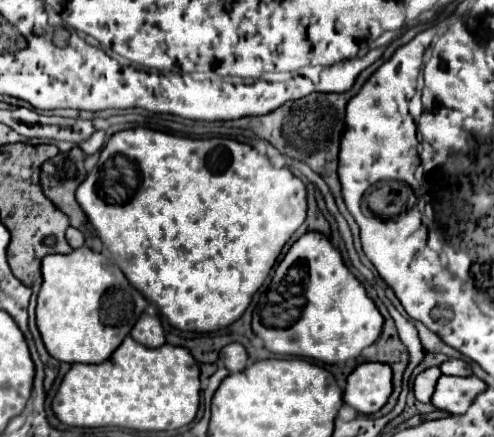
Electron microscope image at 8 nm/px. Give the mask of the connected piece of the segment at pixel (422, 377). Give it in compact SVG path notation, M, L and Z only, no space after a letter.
M428 368L428 370L424 370L422 374L416 376L416 380L414 380L414 396L416 396L418 402L430 404L430 398L434 394L434 386L436 386L440 376L442 376L440 368Z

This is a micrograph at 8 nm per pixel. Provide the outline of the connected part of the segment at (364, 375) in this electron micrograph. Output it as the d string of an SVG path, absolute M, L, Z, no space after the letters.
M364 362L348 376L344 402L362 414L378 412L392 394L392 368L384 362Z

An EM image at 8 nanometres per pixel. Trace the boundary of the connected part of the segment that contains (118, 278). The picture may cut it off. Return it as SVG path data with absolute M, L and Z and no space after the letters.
M88 246L76 248L72 254L50 254L42 260L42 288L38 294L36 322L50 356L62 362L86 362L96 364L112 356L112 352L130 334L136 320L148 306L148 300L126 280L122 270L100 252L92 252Z

